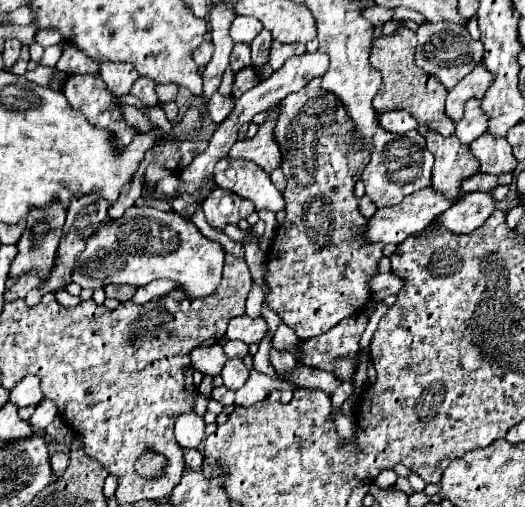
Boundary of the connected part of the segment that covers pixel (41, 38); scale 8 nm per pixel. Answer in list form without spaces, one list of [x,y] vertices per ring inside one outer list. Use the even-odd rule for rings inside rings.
[[[41,29],[37,32],[35,42],[44,48],[60,44],[64,38],[54,29]]]

